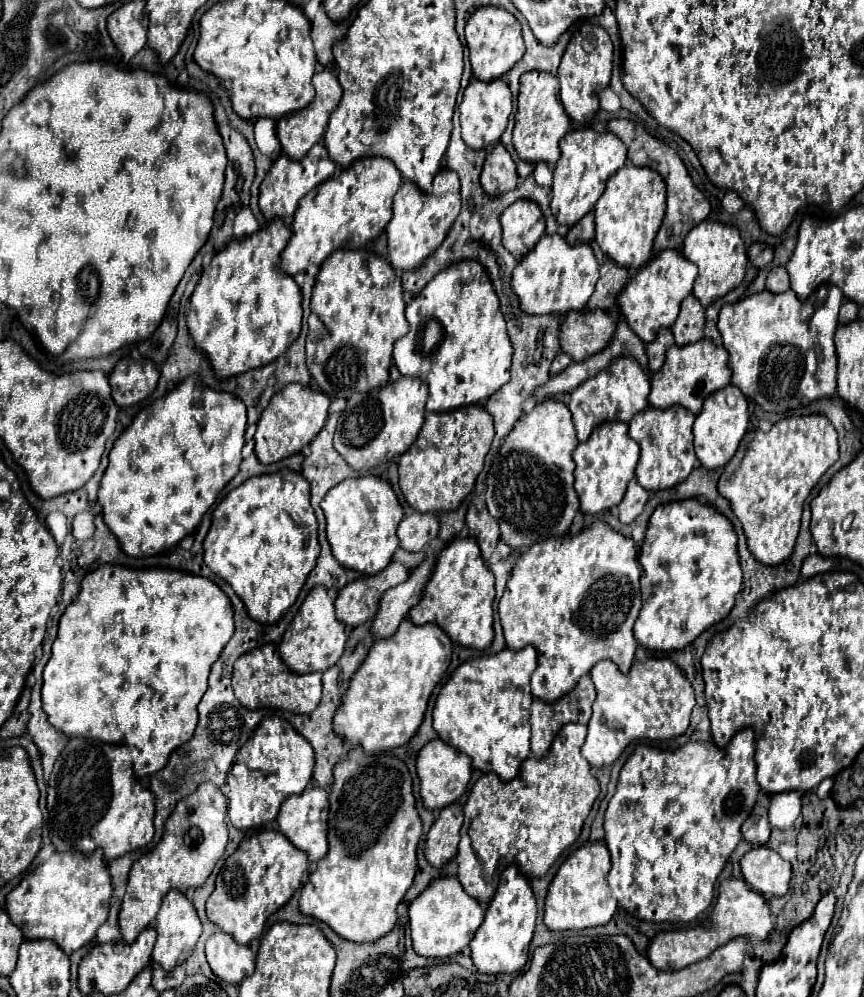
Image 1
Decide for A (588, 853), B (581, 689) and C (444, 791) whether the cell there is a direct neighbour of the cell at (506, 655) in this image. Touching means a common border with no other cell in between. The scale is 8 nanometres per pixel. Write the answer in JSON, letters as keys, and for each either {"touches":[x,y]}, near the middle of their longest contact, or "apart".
{"A":"apart","B":{"touches":[530,726]},"C":{"touches":[458,749]}}

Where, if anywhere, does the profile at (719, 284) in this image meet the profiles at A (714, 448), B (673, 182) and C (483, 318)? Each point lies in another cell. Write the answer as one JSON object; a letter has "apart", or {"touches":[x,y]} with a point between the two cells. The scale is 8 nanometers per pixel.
{"A":"apart","B":{"touches":[691,229]},"C":"apart"}

